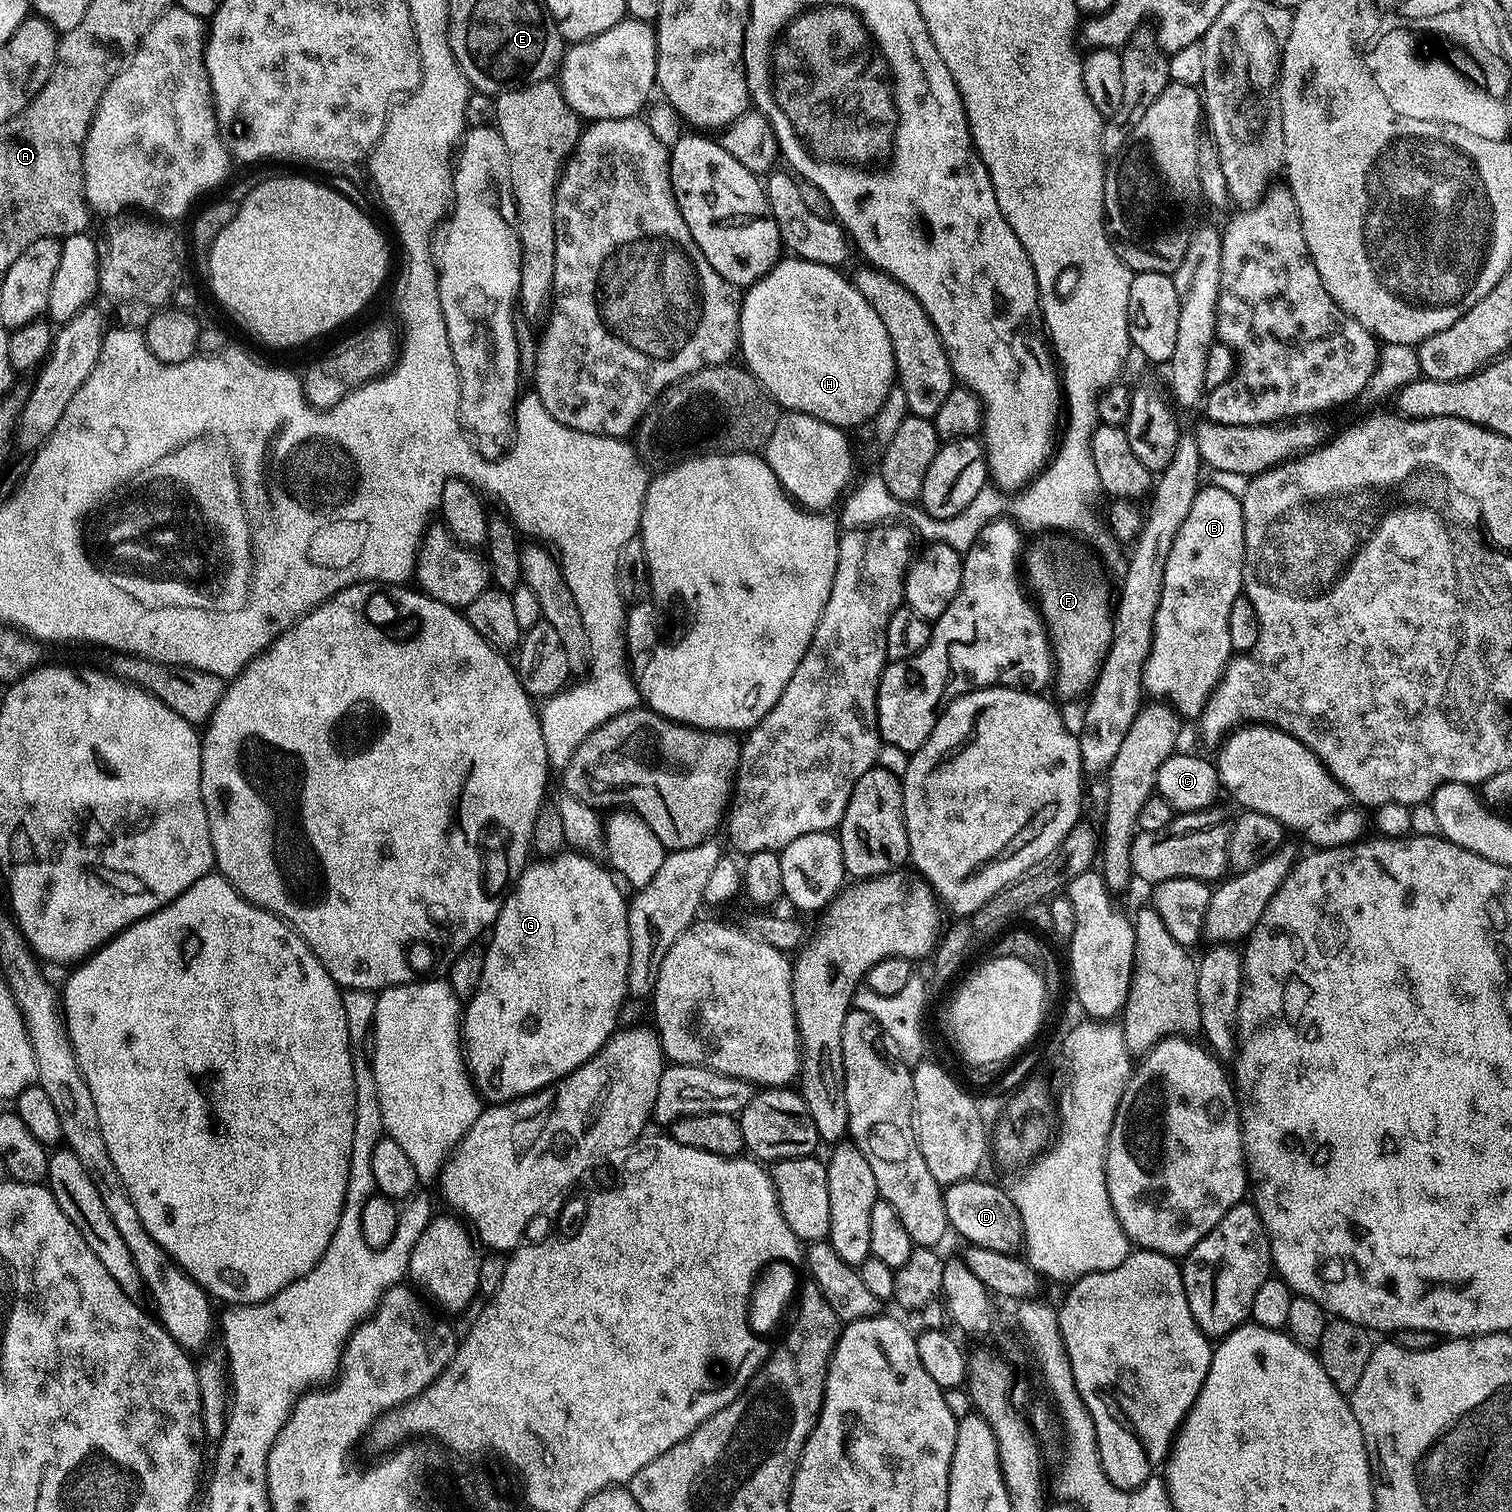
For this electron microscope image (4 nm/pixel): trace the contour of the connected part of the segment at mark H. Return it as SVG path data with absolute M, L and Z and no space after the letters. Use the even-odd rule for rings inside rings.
M799 258L781 259L780 263L775 264L761 280L757 280L743 293L740 301L738 352L741 357L744 355L745 361L743 360L743 363L748 371L752 373L752 377L758 381L761 388L781 409L810 414L822 422L830 422L836 428L853 430L852 428L858 427L859 424L867 425L876 417L878 410L882 410L882 402L886 402L886 394L890 394L890 390L894 387L896 363L892 353L892 339L886 330L886 326L882 326L882 318L878 318L878 310L874 310L874 306L870 306L870 302L866 302L866 298L862 298L862 294L856 289L855 283L849 277L847 280L842 273L843 271L825 264L815 264L809 260Z

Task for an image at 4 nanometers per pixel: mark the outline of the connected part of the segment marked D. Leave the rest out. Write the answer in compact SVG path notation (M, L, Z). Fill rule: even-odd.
M981 1178L963 1180L949 1184L943 1189L944 1209L948 1227L957 1232L969 1245L1016 1254L1024 1246L1024 1227L1020 1211L1007 1191L1003 1192L996 1184L987 1184Z

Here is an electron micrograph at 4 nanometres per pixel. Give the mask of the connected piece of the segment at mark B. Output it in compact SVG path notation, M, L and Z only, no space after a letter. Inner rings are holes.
M1211 486L1201 487L1200 492L1194 498L1194 506L1190 506L1190 514L1186 514L1186 522L1182 522L1182 530L1178 530L1178 538L1174 538L1174 546L1170 546L1170 558L1166 558L1162 594L1158 602L1158 614L1154 618L1152 649L1144 667L1144 686L1149 697L1161 698L1163 701L1169 702L1184 718L1187 716L1196 718L1203 712L1210 694L1215 690L1216 683L1224 677L1224 669L1228 667L1228 661L1234 655L1229 635L1230 606L1233 605L1236 598L1242 595L1244 586L1244 515L1240 501L1241 497L1226 494L1226 490L1218 490Z

